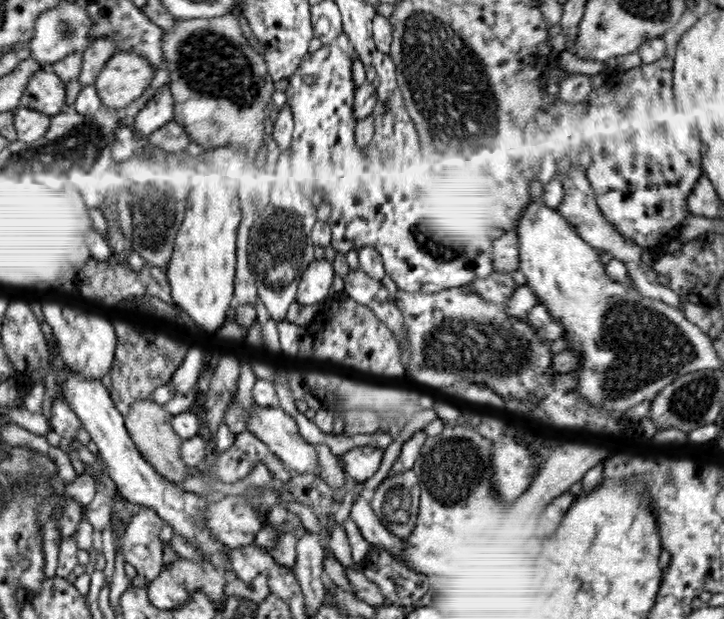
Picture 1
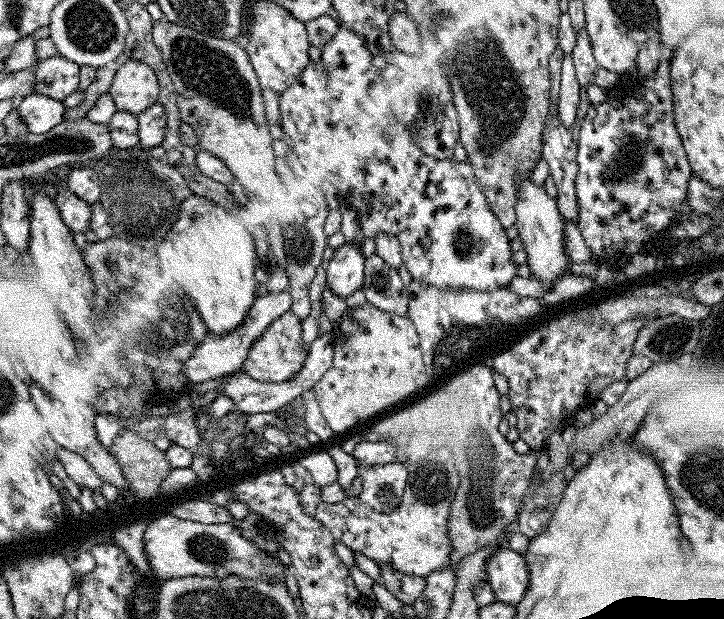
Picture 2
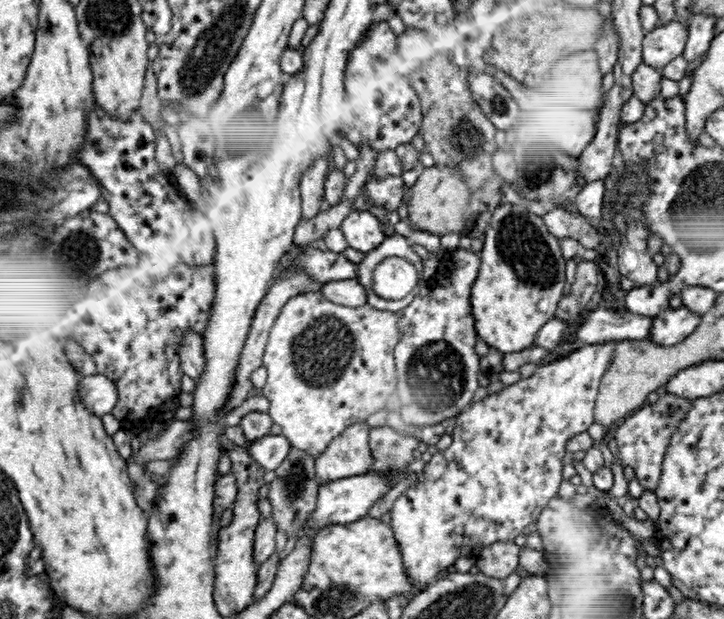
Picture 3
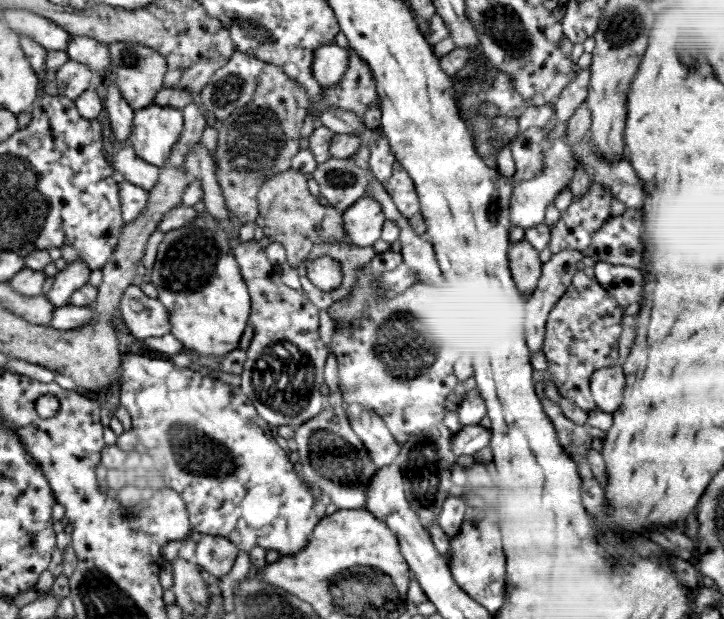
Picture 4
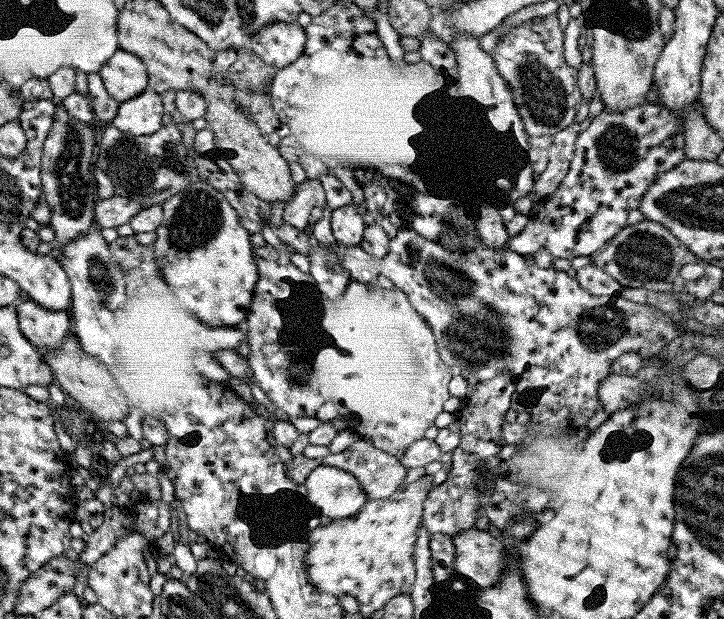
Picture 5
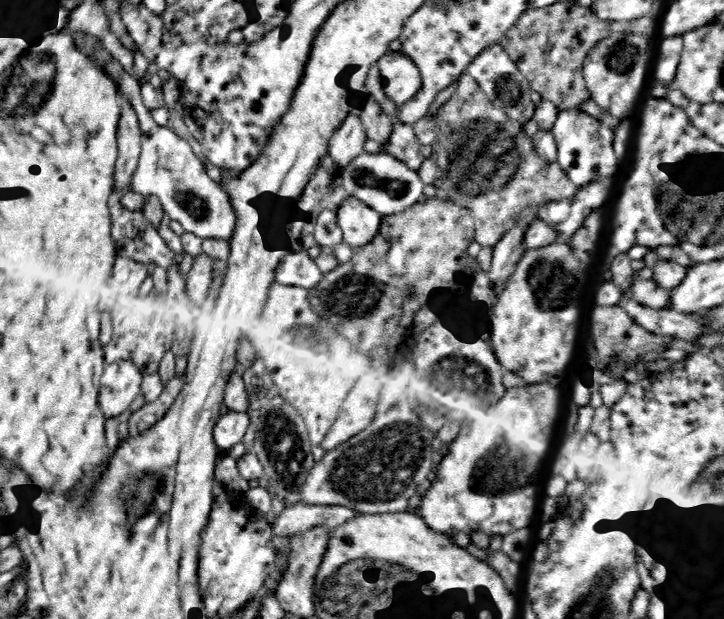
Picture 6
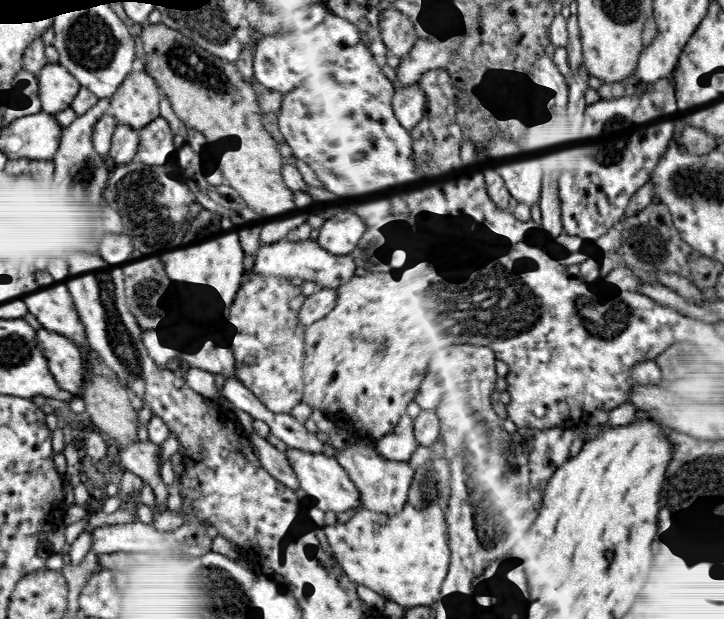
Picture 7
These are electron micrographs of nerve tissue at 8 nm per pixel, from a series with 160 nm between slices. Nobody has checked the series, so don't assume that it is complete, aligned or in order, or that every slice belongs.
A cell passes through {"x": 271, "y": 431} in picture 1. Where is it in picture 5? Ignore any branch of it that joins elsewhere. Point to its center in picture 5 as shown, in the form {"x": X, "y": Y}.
{"x": 334, "y": 494}

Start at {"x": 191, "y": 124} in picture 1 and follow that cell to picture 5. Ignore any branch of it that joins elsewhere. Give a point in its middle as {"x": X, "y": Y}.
{"x": 177, "y": 60}

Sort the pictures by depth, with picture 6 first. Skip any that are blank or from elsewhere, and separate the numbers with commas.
6, 4, 3, 5, 7, 2, 1

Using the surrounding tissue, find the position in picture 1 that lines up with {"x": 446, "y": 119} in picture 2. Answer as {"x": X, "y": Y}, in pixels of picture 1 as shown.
{"x": 410, "y": 128}

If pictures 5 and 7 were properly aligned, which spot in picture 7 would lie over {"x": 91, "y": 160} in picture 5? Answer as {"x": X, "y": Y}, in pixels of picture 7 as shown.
{"x": 108, "y": 196}

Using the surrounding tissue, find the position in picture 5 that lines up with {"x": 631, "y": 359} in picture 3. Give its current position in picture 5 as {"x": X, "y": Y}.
{"x": 77, "y": 341}

